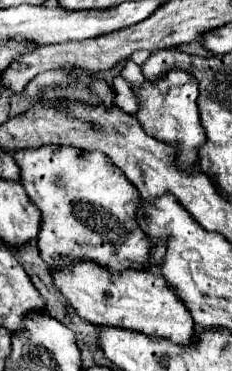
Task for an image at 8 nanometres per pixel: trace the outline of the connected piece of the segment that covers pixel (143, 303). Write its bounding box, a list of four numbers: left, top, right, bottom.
[49,261,195,343]

